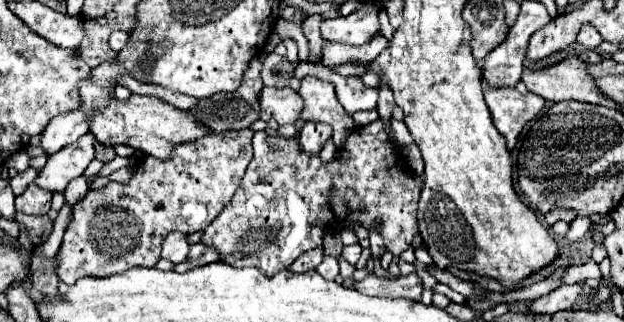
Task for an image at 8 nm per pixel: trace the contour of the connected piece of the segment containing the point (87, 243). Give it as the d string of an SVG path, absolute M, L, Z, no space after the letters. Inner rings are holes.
M252 129L212 133L202 137L202 141L178 145L168 161L158 161L156 157L144 157L134 167L134 173L128 183L110 181L104 187L90 189L88 195L82 201L78 201L72 209L72 221L66 227L60 251L56 255L58 279L66 285L74 285L74 281L82 277L108 277L114 273L122 273L130 267L156 265L160 261L162 241L168 233L204 231L206 225L210 225L234 197L246 173L246 167L253 159L252 135L254 135Z

